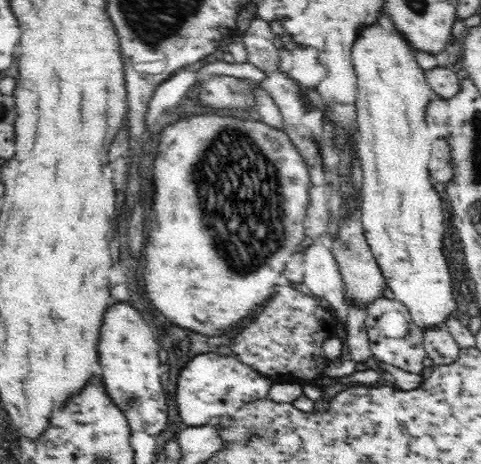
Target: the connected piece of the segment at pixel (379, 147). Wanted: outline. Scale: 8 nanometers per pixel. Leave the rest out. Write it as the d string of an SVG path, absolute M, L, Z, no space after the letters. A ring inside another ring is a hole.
M377 22L367 27L362 31L359 38L352 45L351 48L351 61L358 78L358 102L355 102L355 116L358 124L358 132L360 132L360 138L356 140L357 155L361 166L361 176L363 182L361 183L361 198L362 204L361 210L361 223L363 224L364 236L367 240L372 255L376 258L377 264L380 264L380 270L382 275L385 276L386 284L392 292L394 292L394 298L398 303L402 303L411 315L411 320L418 328L429 328L425 330L431 330L432 328L444 327L446 320L448 320L457 309L456 300L452 293L452 276L450 276L450 266L446 262L446 256L444 256L444 250L442 242L444 242L444 214L442 214L442 198L438 195L438 190L434 190L434 181L432 180L429 167L427 166L431 156L431 146L433 139L428 136L427 126L425 125L425 110L427 104L435 97L432 87L426 78L426 70L422 70L418 66L415 59L416 51L405 42L404 38L398 32L387 32Z

